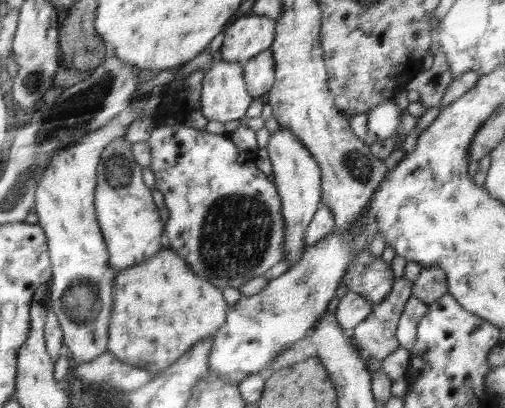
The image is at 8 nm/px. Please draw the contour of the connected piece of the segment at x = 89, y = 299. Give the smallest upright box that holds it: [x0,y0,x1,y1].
[33,108,140,364]

